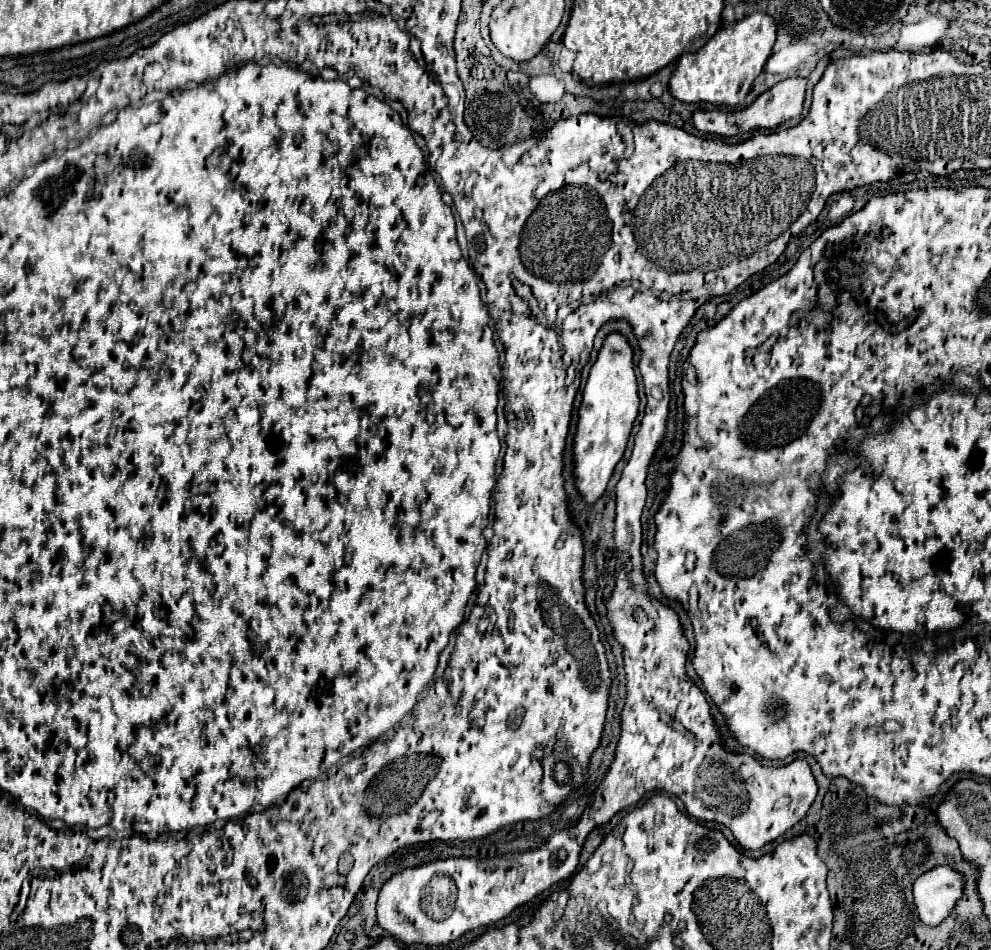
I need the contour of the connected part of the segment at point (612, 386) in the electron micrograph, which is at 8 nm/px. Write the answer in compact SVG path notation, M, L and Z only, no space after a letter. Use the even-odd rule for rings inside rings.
M614 331L606 335L598 357L590 369L588 383L582 395L582 407L578 411L578 425L574 437L574 475L576 487L584 495L586 503L594 503L604 493L616 463L626 451L626 443L632 431L632 423L638 417L638 389L634 375L634 351L628 339Z

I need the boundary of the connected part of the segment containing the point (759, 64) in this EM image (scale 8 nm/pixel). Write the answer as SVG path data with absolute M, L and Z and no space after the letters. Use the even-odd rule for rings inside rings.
M756 11L734 25L722 27L694 55L684 53L678 59L678 65L670 77L670 93L684 103L738 105L750 91L752 81L762 73L772 53L774 41L776 41L776 23L764 11Z

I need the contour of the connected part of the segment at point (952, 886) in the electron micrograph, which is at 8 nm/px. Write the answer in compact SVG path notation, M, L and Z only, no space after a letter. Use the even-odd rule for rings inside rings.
M938 865L914 881L914 905L922 923L936 927L954 913L958 901L964 897L964 875L948 865Z

